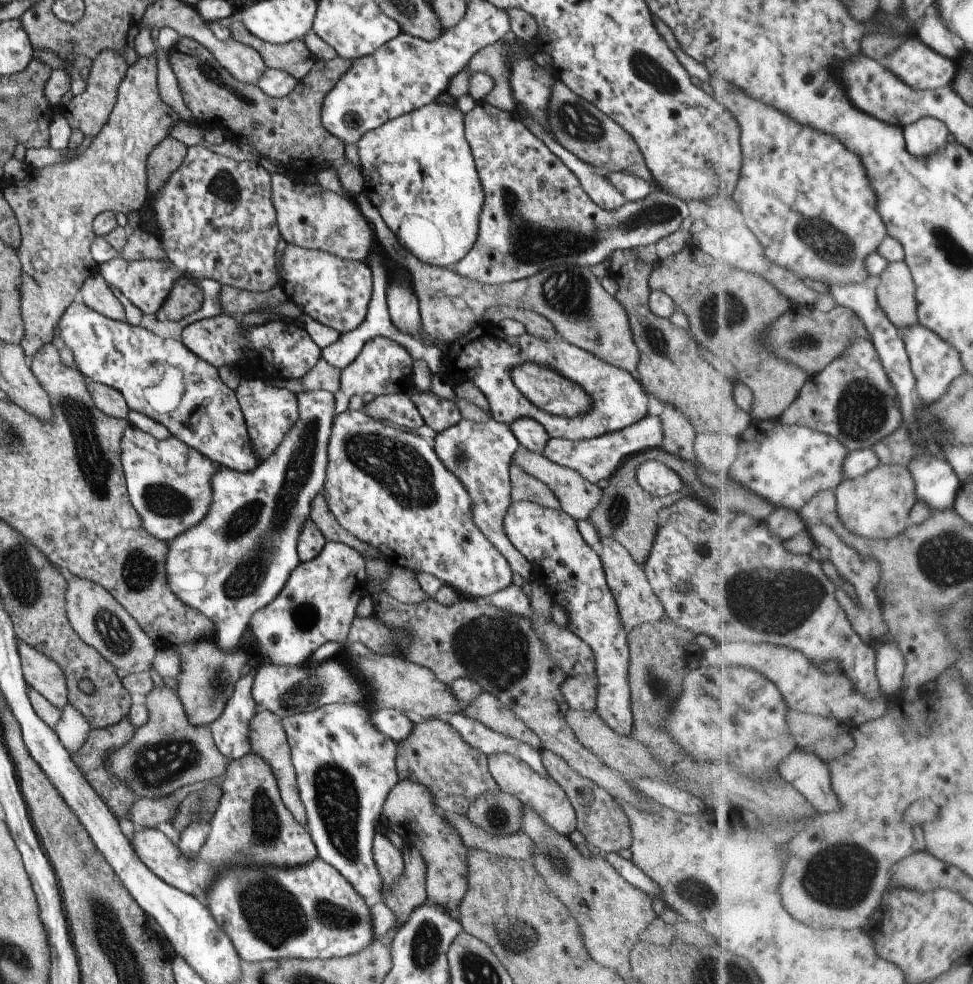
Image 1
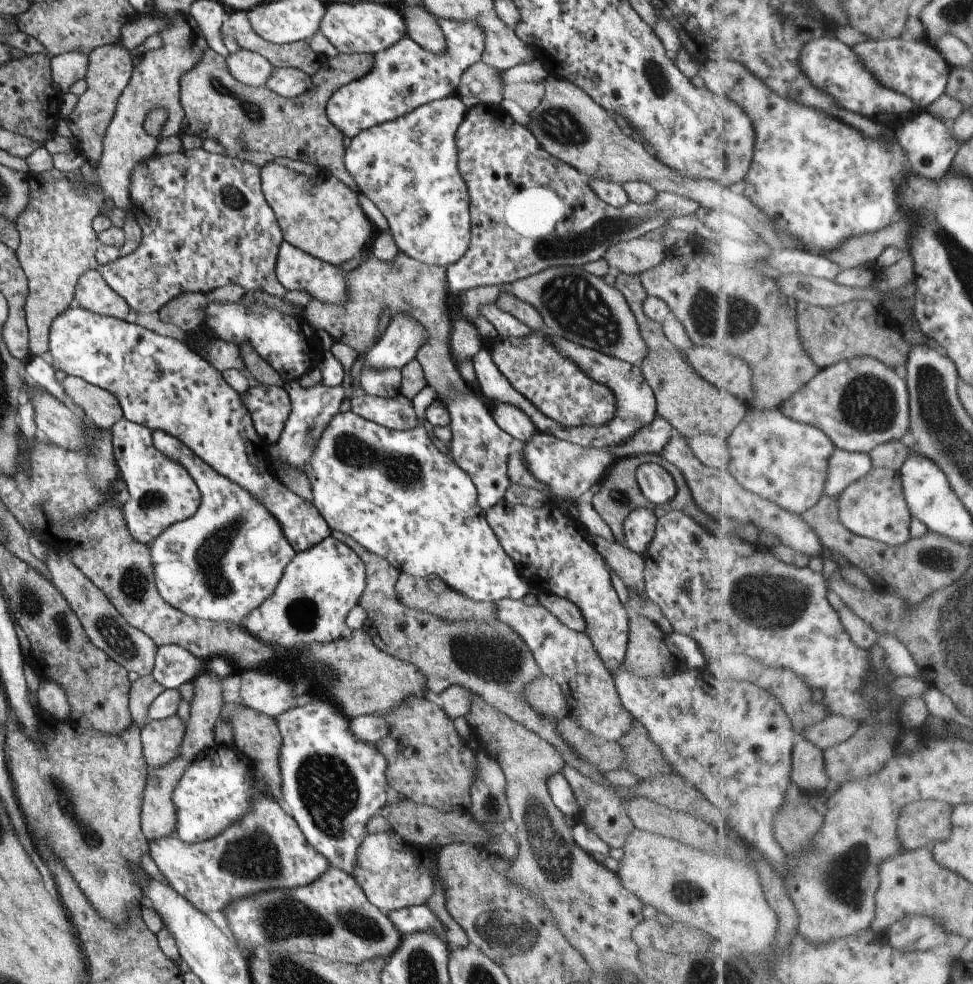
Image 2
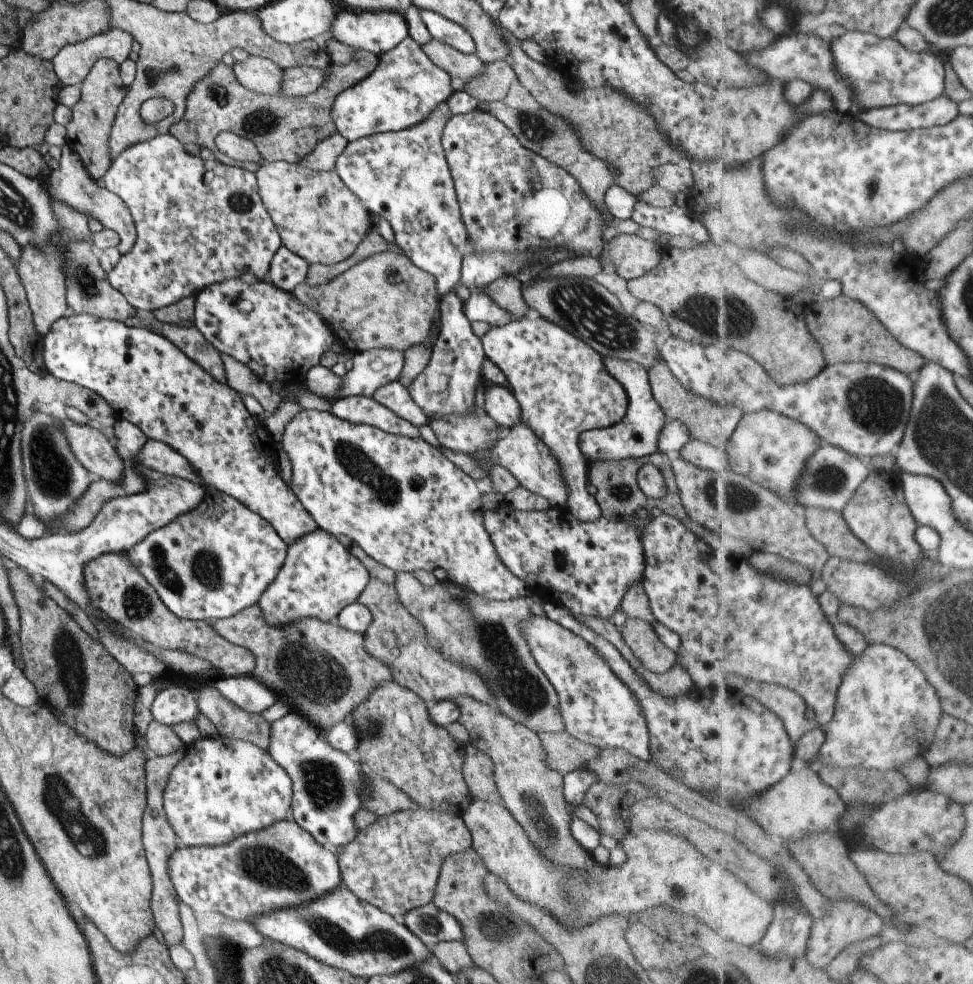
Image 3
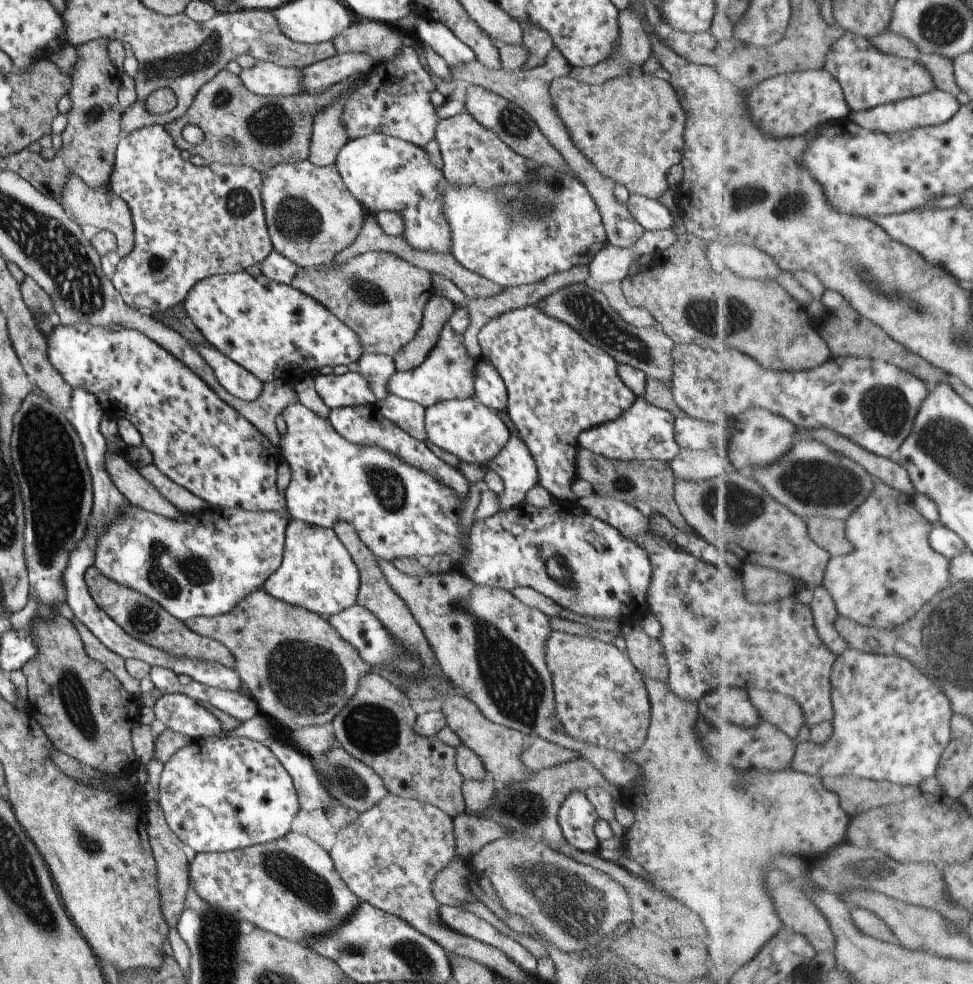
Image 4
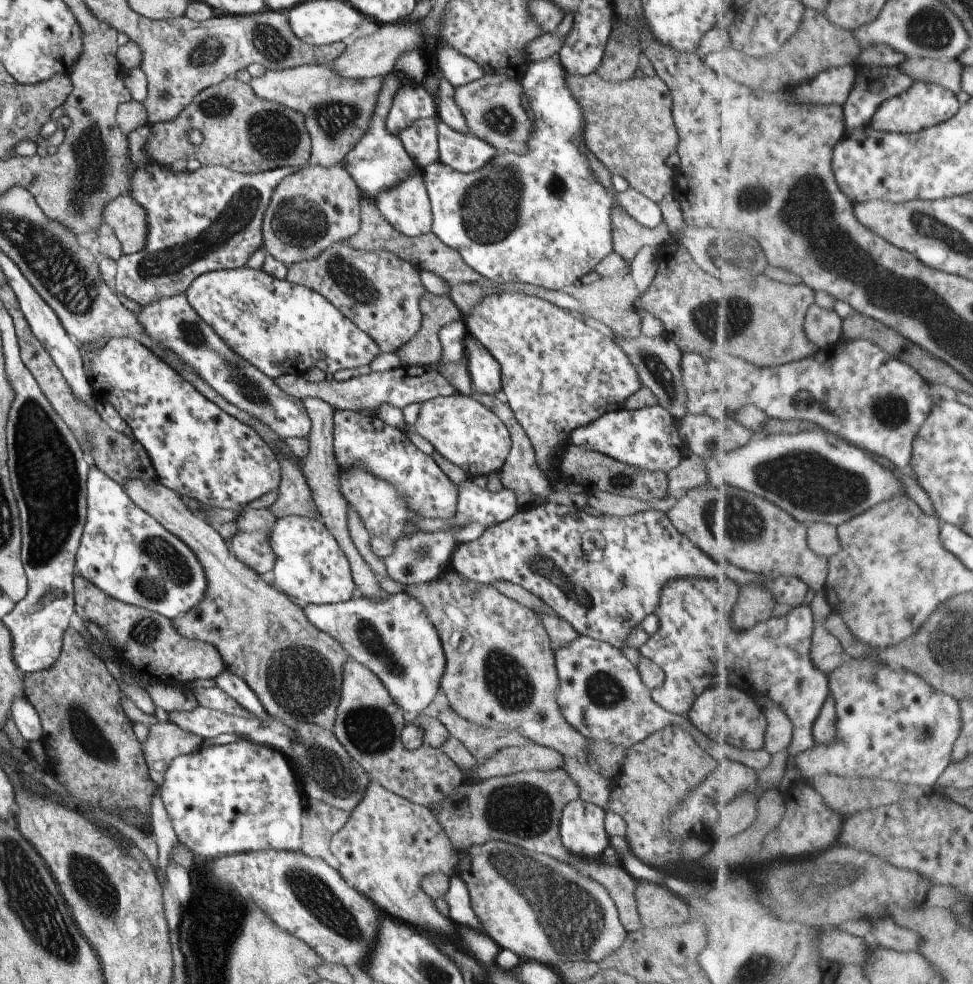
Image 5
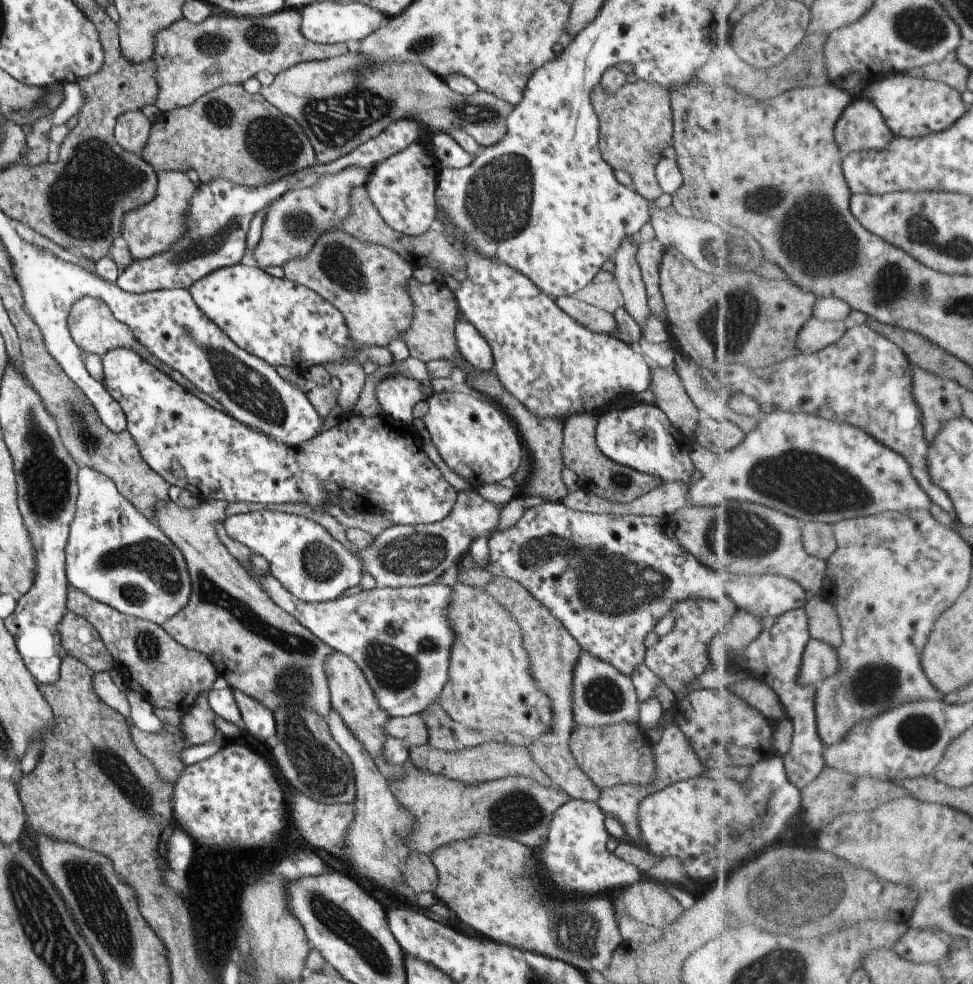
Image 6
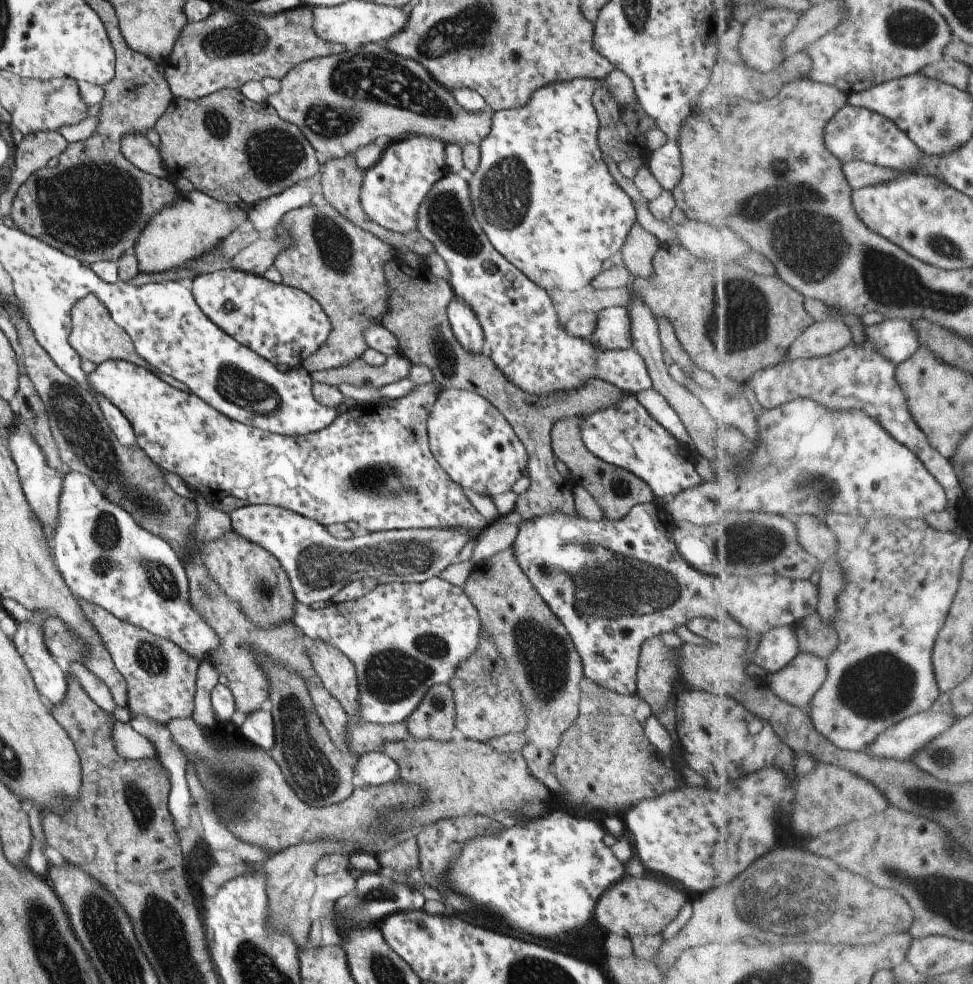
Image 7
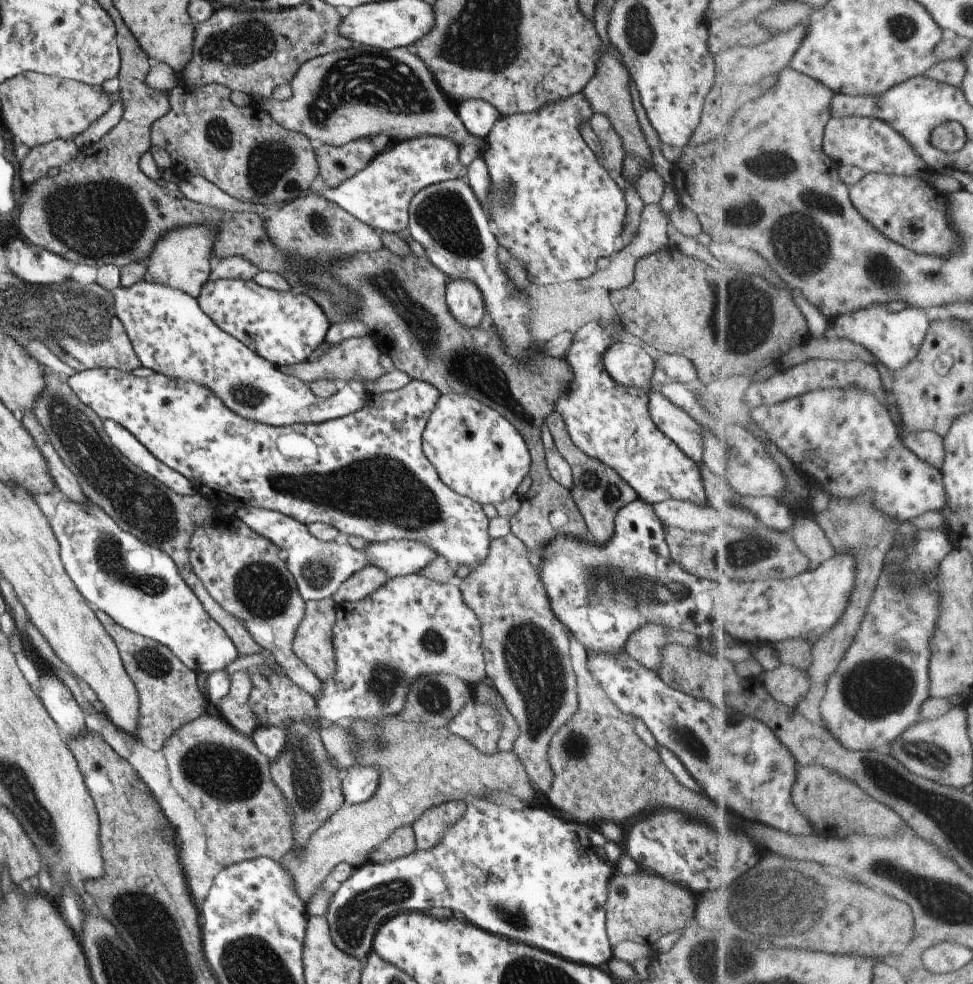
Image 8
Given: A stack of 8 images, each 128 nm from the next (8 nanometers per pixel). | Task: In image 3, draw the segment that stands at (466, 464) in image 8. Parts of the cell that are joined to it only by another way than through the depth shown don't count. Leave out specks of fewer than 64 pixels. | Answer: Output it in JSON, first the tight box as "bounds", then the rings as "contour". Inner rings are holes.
{"bounds":[427,381,500,458],"contour":[[[483,381],[477,382],[477,392],[475,391],[475,404],[471,408],[471,412],[467,414],[453,414],[453,416],[434,416],[431,422],[427,422],[427,426],[431,428],[431,432],[437,438],[441,446],[445,446],[453,452],[461,452],[461,454],[469,454],[473,458],[487,458],[489,448],[500,439],[499,426],[483,412],[483,396],[485,396],[485,388]]]}

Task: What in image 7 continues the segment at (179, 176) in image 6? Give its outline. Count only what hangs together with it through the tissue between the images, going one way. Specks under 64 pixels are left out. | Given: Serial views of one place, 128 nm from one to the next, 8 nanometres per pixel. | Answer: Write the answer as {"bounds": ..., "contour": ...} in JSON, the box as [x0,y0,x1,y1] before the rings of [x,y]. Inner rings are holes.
{"bounds":[119,132,245,274],"contour":[[[129,132],[121,136],[119,148],[123,157],[139,170],[165,179],[165,166],[157,149],[153,147],[144,134]],[[174,186],[173,202],[149,218],[132,247],[138,272],[149,274],[173,268],[189,268],[199,256],[211,252],[221,240],[233,234],[245,219],[244,207],[217,202],[199,190],[181,192]]]}

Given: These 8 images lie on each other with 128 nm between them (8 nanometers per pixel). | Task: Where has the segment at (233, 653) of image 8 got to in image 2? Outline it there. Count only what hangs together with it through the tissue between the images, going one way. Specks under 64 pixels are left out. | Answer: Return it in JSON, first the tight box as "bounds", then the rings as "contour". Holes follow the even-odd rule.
{"bounds":[148,430,295,625],"contour":[[[151,430],[150,433],[153,448],[171,462],[181,464],[200,492],[200,503],[193,516],[169,526],[148,543],[155,588],[167,604],[187,616],[241,625],[251,610],[261,606],[261,602],[273,594],[283,568],[295,554],[293,547],[285,540],[277,520],[261,502],[251,498],[247,490],[217,474],[174,436],[164,434],[161,430]]]}

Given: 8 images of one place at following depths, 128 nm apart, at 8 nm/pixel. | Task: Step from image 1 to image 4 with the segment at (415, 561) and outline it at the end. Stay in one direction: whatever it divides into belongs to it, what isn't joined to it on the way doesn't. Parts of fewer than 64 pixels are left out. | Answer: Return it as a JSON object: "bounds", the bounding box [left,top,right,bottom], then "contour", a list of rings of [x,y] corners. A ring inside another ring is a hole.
{"bounds":[279,402,468,568],"contour":[[[298,402],[286,405],[281,410],[280,415],[285,423],[285,435],[283,437],[280,435],[279,450],[282,455],[282,458],[280,459],[287,461],[291,472],[289,485],[284,492],[285,510],[287,510],[287,514],[289,514],[291,518],[324,528],[332,528],[337,521],[347,522],[366,549],[368,549],[375,558],[384,559],[385,561],[391,561],[391,558],[403,558],[403,556],[405,556],[424,562],[435,556],[435,554],[444,553],[450,556],[452,568],[460,568],[462,556],[464,555],[466,543],[468,542],[468,533],[464,536],[459,536],[457,519],[461,512],[461,507],[467,500],[467,497],[465,499],[457,499],[446,487],[439,485],[432,478],[432,475],[421,473],[418,468],[413,469],[411,466],[405,465],[402,461],[399,461],[399,458],[393,457],[379,448],[356,446],[343,441],[331,429],[327,419],[322,420],[321,418],[318,418],[311,410],[304,408]]]}

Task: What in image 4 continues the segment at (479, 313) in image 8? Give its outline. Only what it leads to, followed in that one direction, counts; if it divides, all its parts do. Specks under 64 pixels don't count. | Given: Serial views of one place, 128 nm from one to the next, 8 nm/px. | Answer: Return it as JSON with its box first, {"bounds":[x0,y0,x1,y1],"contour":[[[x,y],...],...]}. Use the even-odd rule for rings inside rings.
{"bounds":[314,325,506,412],"contour":[[[444,325],[439,334],[435,347],[428,353],[424,362],[416,368],[406,372],[395,372],[385,384],[385,389],[389,395],[394,395],[402,400],[418,403],[423,409],[434,403],[448,399],[467,399],[473,394],[485,407],[499,412],[506,407],[506,391],[504,383],[501,381],[496,369],[482,357],[471,359],[463,349],[459,335],[453,335],[451,330]],[[331,372],[319,373],[314,380],[314,390],[327,409],[340,407],[369,407],[375,403],[368,381],[358,373],[345,372],[335,376]]]}

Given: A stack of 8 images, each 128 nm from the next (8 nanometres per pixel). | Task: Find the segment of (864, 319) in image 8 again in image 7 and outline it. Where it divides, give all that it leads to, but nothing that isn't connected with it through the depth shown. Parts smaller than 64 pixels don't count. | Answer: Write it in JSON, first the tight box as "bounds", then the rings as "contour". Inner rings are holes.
{"bounds":[863,318,919,365],"contour":[[[890,318],[883,319],[880,323],[871,326],[863,326],[864,338],[873,344],[875,348],[891,362],[899,365],[909,360],[919,346],[919,336],[913,330],[911,321],[915,319]]]}

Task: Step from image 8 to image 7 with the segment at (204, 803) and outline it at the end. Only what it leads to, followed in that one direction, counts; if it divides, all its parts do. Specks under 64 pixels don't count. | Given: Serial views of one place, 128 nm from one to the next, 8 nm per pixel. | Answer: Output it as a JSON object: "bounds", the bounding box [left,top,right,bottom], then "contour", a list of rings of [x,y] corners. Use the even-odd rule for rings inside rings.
{"bounds":[165,717,427,857],"contour":[[[191,717],[171,718],[165,726],[171,740],[183,750],[187,766],[193,766],[195,778],[210,794],[218,820],[237,840],[274,855],[288,846],[329,838],[346,846],[350,852],[374,857],[379,850],[399,842],[402,837],[401,832],[389,836],[389,830],[379,830],[377,820],[393,808],[419,808],[427,796],[423,788],[403,784],[397,777],[381,786],[357,785],[349,798],[331,806],[309,806],[295,796],[277,763],[259,747],[248,743],[221,746],[211,738],[212,733],[201,730]]]}

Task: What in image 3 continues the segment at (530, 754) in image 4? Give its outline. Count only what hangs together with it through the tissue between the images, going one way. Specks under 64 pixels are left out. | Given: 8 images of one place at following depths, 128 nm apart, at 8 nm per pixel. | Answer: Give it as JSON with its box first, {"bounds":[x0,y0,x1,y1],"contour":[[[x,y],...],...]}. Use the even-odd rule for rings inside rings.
{"bounds":[538,732,597,775],"contour":[[[569,732],[539,733],[538,738],[543,746],[545,766],[564,775],[575,769],[582,769],[589,764],[597,749],[573,738]]]}

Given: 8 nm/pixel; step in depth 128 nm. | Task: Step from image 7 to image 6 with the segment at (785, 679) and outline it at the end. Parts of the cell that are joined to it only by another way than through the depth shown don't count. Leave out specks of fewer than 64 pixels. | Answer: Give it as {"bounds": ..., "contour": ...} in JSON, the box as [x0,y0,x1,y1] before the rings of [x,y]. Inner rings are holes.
{"bounds":[799,638,840,687],"contour":[[[811,638],[806,646],[799,682],[805,687],[820,686],[840,669],[838,650],[825,640]]]}

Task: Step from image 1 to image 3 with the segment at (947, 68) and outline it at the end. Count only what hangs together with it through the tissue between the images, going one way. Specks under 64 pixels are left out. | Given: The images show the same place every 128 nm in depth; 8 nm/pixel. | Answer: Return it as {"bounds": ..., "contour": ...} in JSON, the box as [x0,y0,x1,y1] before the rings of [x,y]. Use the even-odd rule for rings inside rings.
{"bounds":[832,31,946,110],"contour":[[[847,31],[847,34],[833,38],[832,42],[835,66],[841,72],[843,80],[849,82],[853,98],[861,108],[869,110],[897,105],[913,106],[933,102],[933,100],[937,100],[946,94],[944,57],[937,51],[933,53],[923,50],[923,52],[916,53],[907,50],[905,46],[902,46],[892,37],[881,38],[874,34],[857,31]]]}

